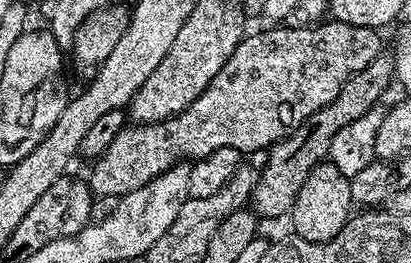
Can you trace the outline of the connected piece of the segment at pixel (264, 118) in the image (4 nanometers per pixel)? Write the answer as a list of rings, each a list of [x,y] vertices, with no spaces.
[[[334,19],[311,26],[284,27],[288,26],[268,26],[265,32],[256,32],[253,36],[252,33],[245,35],[234,54],[230,54],[226,66],[222,66],[222,70],[214,74],[210,86],[206,86],[206,90],[202,90],[202,94],[194,98],[194,102],[190,102],[186,110],[162,122],[125,126],[110,142],[110,146],[95,158],[91,165],[92,173],[86,176],[86,183],[91,188],[93,197],[125,196],[138,190],[138,186],[146,186],[146,182],[158,178],[174,165],[201,160],[206,158],[206,154],[214,154],[214,150],[233,148],[241,154],[263,153],[282,137],[298,130],[298,126],[302,126],[306,118],[322,110],[322,106],[334,102],[346,81],[354,74],[366,70],[366,66],[370,66],[370,62],[374,62],[374,58],[382,54],[381,33],[374,28],[350,26]]]

